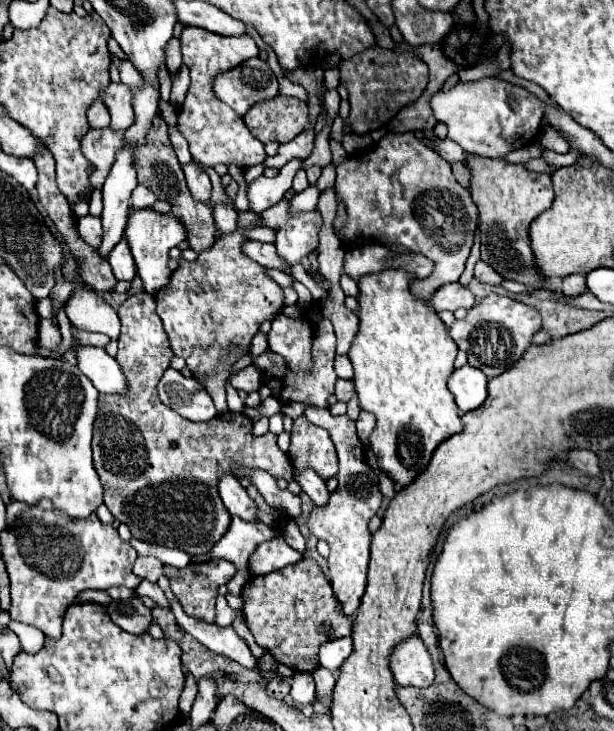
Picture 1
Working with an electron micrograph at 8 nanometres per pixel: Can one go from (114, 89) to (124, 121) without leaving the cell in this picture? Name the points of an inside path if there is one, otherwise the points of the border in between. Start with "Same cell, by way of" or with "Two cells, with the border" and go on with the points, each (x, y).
Same cell, by way of (119, 96)

